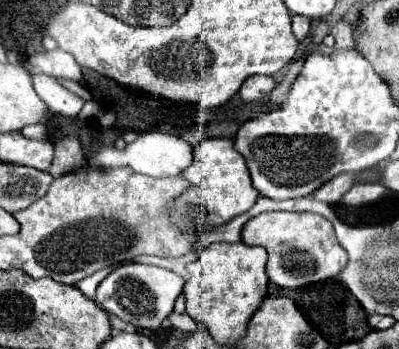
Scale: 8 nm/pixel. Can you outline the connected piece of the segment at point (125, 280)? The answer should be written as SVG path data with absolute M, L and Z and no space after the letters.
M122 264L102 282L102 286L98 286L96 302L104 312L134 324L136 328L158 330L162 322L172 314L174 302L182 294L182 288L184 280L166 268L148 264Z

